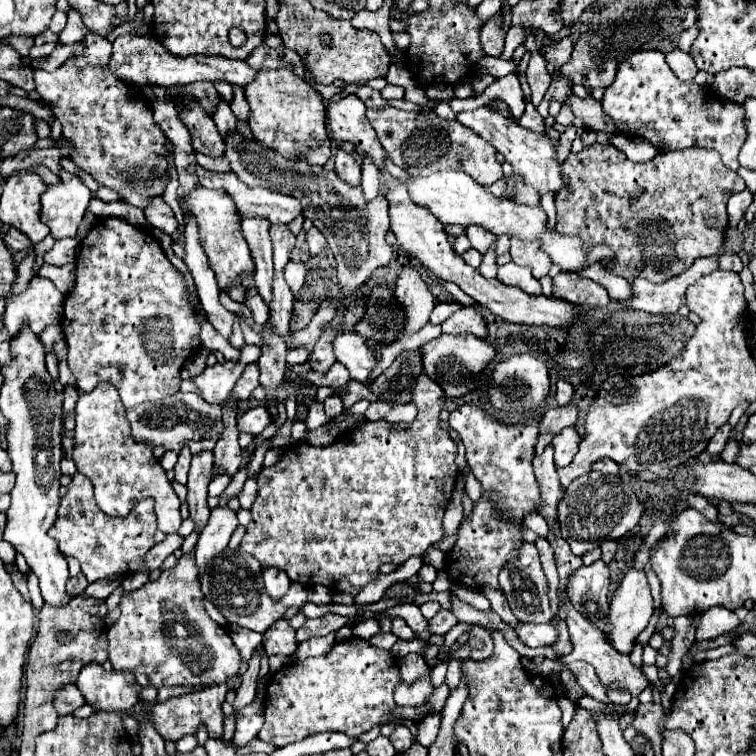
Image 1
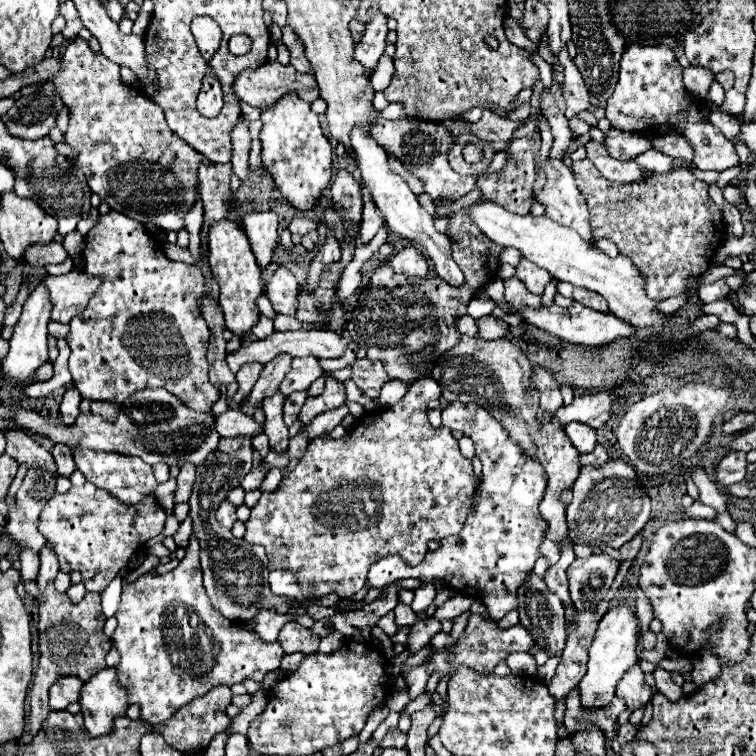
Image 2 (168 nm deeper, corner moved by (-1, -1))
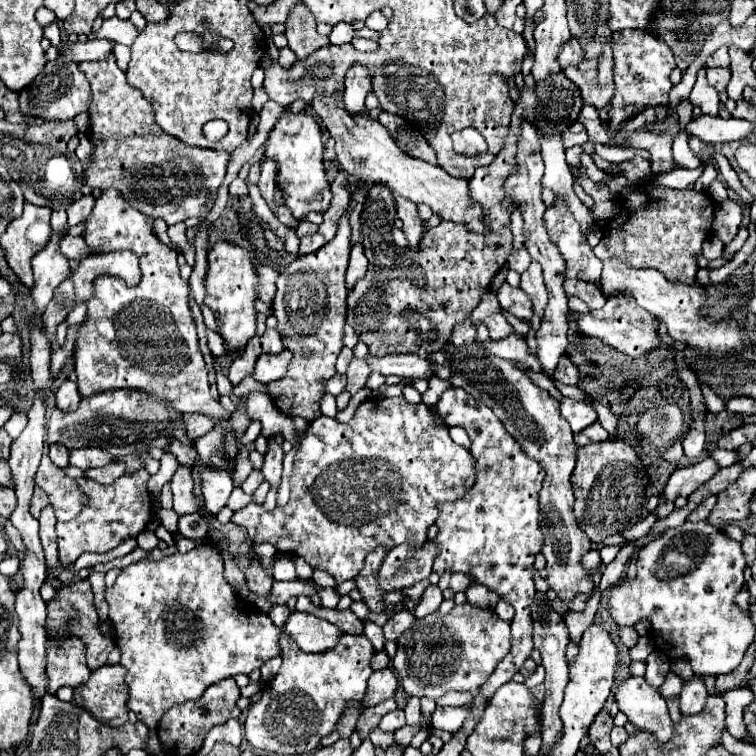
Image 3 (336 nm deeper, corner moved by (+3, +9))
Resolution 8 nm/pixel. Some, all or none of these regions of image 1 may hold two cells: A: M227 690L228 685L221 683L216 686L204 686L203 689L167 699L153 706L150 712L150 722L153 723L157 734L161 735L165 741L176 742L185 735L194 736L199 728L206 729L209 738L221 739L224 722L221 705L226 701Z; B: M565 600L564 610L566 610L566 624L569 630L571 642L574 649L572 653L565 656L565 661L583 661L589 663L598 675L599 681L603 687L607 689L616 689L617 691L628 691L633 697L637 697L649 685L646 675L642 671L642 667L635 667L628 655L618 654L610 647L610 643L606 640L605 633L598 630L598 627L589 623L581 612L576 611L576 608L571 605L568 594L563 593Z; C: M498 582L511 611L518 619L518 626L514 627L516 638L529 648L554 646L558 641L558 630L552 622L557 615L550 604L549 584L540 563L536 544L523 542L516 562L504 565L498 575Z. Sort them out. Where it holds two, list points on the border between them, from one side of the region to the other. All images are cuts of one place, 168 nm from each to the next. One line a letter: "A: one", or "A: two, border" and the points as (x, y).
A: one
B: one
C: two, border (551, 622), (521, 622), (518, 624)

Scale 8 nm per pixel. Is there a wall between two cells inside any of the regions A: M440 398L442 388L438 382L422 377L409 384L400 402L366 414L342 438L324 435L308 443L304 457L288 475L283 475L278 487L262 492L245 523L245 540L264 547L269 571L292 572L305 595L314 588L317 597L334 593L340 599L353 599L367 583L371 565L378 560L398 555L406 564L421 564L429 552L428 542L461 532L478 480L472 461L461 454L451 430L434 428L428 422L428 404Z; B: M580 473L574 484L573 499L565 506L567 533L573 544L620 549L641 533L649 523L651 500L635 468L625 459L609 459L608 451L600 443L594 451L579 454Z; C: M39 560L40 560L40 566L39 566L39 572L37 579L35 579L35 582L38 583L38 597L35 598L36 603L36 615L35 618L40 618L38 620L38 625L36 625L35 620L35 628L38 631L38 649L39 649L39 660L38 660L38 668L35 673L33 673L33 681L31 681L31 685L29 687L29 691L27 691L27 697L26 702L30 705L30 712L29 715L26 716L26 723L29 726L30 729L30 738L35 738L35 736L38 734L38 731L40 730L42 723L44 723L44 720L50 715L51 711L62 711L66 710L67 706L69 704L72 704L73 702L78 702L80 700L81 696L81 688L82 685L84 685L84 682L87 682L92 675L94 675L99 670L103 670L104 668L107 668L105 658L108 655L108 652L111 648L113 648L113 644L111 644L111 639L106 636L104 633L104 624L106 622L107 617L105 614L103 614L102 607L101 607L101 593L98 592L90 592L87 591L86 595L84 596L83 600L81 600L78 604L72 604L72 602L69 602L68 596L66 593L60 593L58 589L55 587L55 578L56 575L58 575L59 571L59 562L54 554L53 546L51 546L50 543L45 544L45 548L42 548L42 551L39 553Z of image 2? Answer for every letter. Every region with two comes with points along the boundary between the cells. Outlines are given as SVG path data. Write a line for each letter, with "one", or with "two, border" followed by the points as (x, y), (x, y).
A: one
B: two, border (609, 460), (598, 466), (589, 464), (580, 467)
C: two, border (84, 681), (75, 675), (60, 677), (48, 691), (48, 704), (51, 710)

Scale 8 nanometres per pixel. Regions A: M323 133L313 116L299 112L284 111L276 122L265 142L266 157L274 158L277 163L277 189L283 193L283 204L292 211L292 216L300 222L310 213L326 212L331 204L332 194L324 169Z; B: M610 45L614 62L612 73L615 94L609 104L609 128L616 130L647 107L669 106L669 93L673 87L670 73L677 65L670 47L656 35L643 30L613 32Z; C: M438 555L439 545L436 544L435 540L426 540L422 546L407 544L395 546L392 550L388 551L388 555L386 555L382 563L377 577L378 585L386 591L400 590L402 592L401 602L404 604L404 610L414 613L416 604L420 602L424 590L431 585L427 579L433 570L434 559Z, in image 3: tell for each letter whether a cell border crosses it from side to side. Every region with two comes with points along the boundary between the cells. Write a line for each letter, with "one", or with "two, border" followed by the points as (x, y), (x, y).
A: one
B: one
C: two, border (426, 579), (421, 579), (416, 583), (399, 589)

